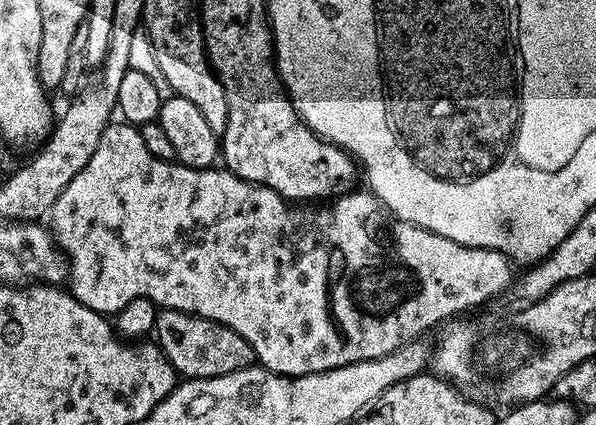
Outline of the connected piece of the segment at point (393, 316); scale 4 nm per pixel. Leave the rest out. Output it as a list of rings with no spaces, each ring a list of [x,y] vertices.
[[[111,122],[106,126],[103,138],[99,138],[99,146],[95,146],[95,154],[91,154],[91,162],[87,162],[87,166],[83,166],[83,170],[79,170],[71,182],[67,182],[67,190],[59,194],[55,206],[49,212],[47,224],[57,247],[69,261],[68,291],[83,306],[102,314],[115,314],[123,310],[131,298],[147,298],[158,309],[179,310],[214,320],[223,326],[231,326],[235,334],[243,334],[243,338],[247,338],[256,363],[280,376],[306,376],[339,366],[351,366],[371,358],[383,358],[383,354],[391,354],[391,350],[399,350],[399,346],[424,337],[424,332],[435,327],[440,320],[449,322],[462,314],[472,313],[469,312],[472,308],[487,303],[505,287],[506,291],[515,280],[514,261],[502,252],[490,248],[468,248],[457,240],[443,238],[443,234],[435,234],[400,220],[378,196],[368,190],[347,192],[316,206],[309,202],[292,204],[275,190],[262,184],[251,184],[234,172],[220,167],[189,168],[186,164],[155,158],[155,154],[143,146],[140,127],[124,122]]]

